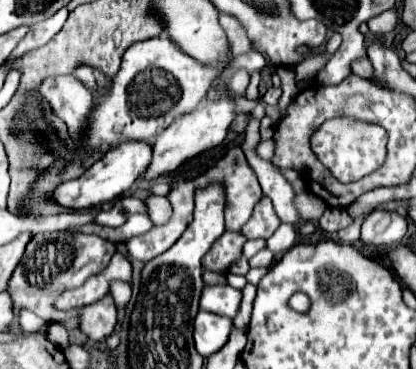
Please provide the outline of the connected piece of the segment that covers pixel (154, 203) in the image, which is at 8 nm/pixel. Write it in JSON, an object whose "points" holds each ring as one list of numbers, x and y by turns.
{"points":[[149,197,147,199,147,207,149,207,149,217,153,219,155,225,163,225,171,219,171,203,167,197]]}

